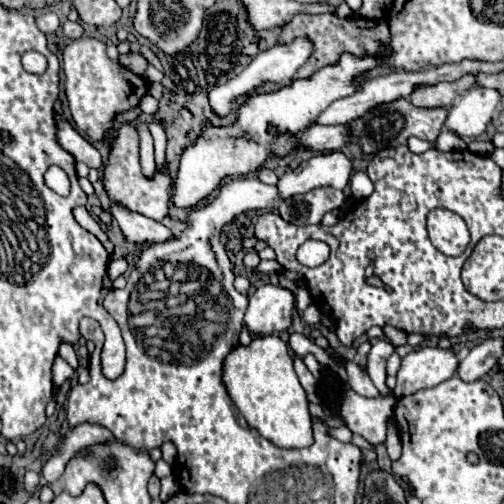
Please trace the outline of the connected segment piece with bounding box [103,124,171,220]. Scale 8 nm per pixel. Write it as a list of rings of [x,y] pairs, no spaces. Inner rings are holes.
[[[121,124],[117,136],[109,142],[109,160],[103,170],[103,186],[111,202],[127,206],[129,210],[145,214],[153,220],[163,220],[169,208],[169,188],[171,188],[169,162],[165,160],[163,168],[161,170],[157,168],[153,178],[147,178],[141,170],[139,160],[139,130],[133,124]]]

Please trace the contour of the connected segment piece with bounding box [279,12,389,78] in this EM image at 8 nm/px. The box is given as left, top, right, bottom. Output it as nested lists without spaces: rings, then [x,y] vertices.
[[[297,14],[281,32],[279,42],[289,42],[297,36],[307,36],[309,40],[313,40],[315,44],[315,52],[311,54],[311,58],[305,62],[305,66],[301,66],[293,78],[305,78],[311,76],[313,72],[317,72],[317,68],[323,68],[325,64],[331,64],[337,60],[337,56],[341,56],[341,52],[351,52],[351,54],[365,54],[369,52],[371,56],[375,54],[385,54],[387,50],[383,50],[379,46],[379,40],[389,40],[389,28],[385,28],[383,20],[369,20],[369,18],[361,18],[361,16],[353,16],[353,18],[337,18],[335,14]]]

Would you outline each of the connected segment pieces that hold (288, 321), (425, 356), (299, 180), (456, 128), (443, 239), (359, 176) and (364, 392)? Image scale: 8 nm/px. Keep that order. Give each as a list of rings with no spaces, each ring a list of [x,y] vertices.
[[[265,284],[249,294],[245,326],[253,336],[277,334],[293,324],[295,296],[289,288]]]
[[[421,346],[401,360],[401,368],[397,372],[397,386],[393,394],[395,398],[401,398],[423,388],[433,388],[455,376],[457,368],[459,356],[453,348],[443,350],[437,346]]]
[[[339,150],[315,154],[313,158],[301,162],[301,166],[297,166],[295,170],[285,172],[279,178],[277,188],[281,192],[281,198],[285,198],[285,200],[289,196],[305,194],[319,186],[331,186],[331,188],[343,190],[349,182],[351,168],[353,168],[353,164],[351,164],[349,156],[345,156]]]
[[[473,86],[469,92],[461,96],[459,104],[453,104],[445,128],[453,130],[459,136],[477,138],[485,132],[499,102],[501,102],[499,90]]]
[[[435,208],[427,214],[427,232],[433,246],[447,256],[459,256],[469,244],[469,230],[463,218],[445,208]]]
[[[355,172],[351,176],[351,192],[355,200],[367,200],[373,194],[373,182],[365,172]]]
[[[347,362],[345,368],[347,368],[347,376],[349,376],[347,382],[357,394],[361,394],[365,398],[379,398],[379,390],[371,382],[371,378],[361,370],[361,366],[357,366],[353,362]]]

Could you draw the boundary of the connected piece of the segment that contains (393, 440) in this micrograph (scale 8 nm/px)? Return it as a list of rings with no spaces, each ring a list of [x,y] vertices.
[[[393,418],[387,420],[387,442],[385,442],[385,446],[387,446],[387,452],[389,452],[391,460],[397,460],[397,456],[401,456],[401,442],[399,442]]]

